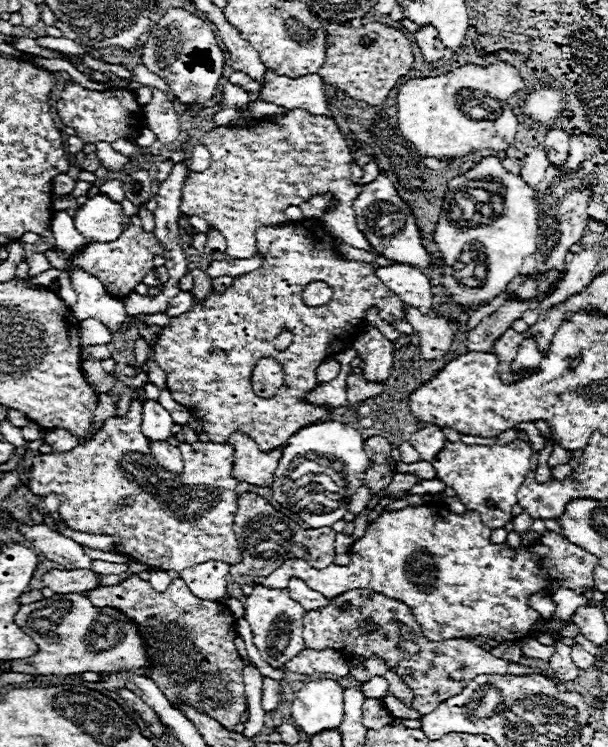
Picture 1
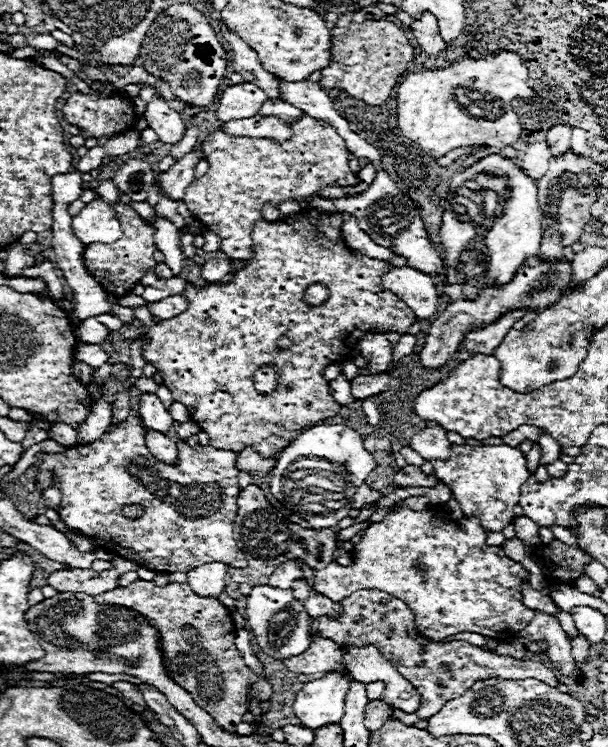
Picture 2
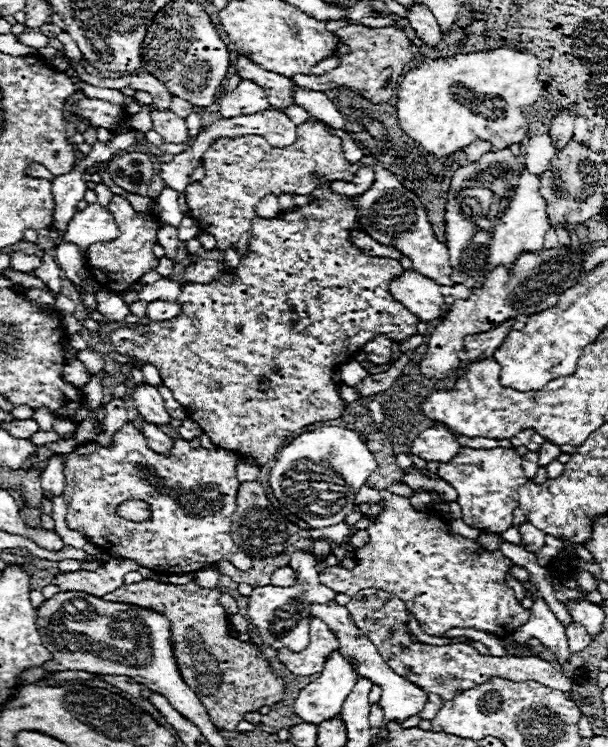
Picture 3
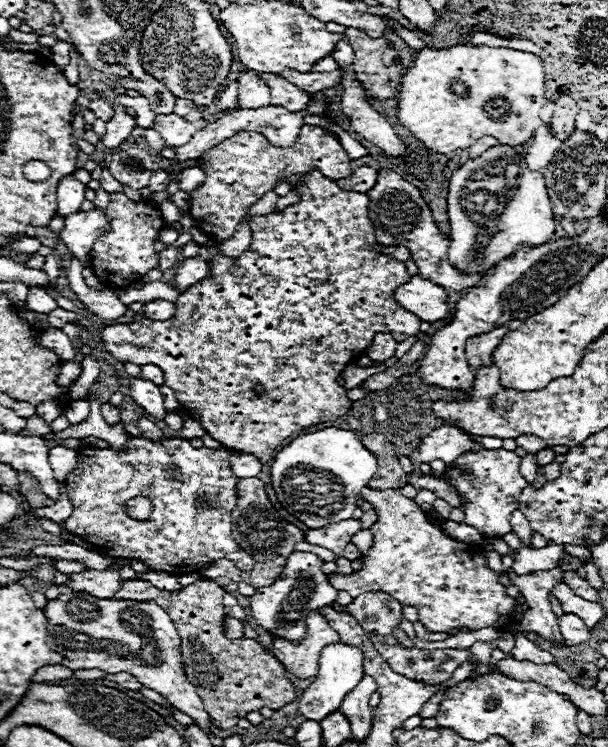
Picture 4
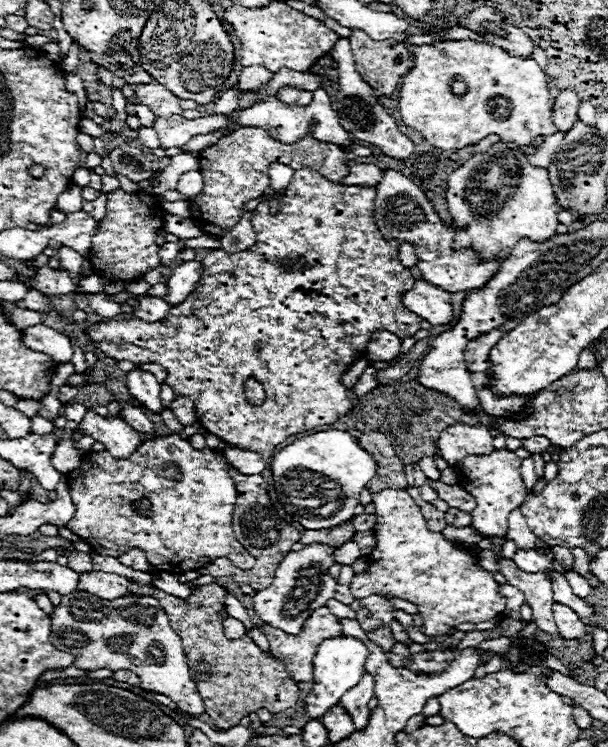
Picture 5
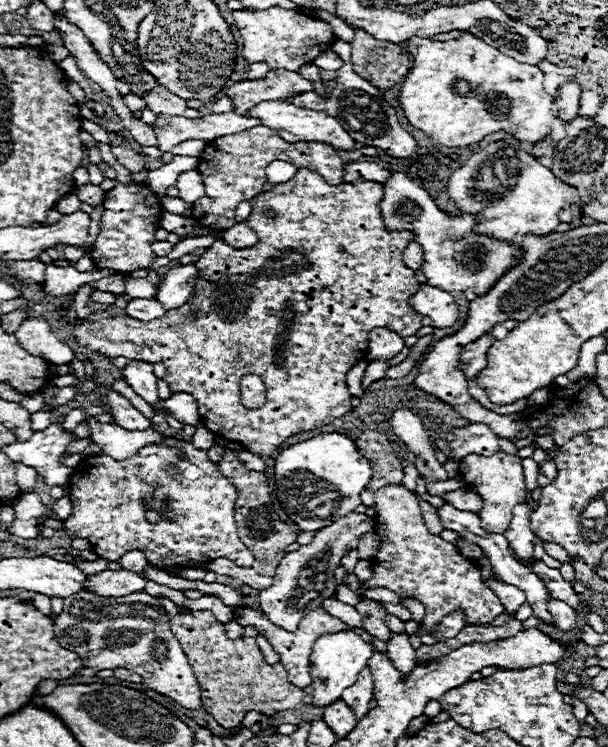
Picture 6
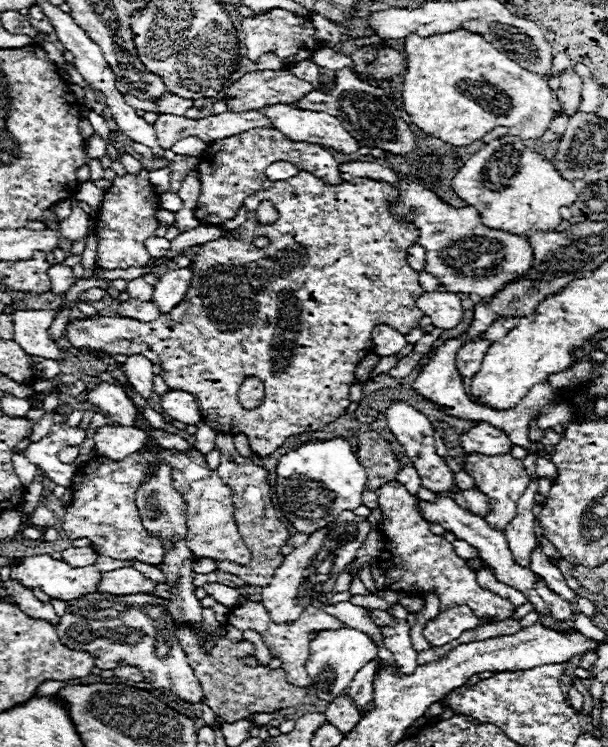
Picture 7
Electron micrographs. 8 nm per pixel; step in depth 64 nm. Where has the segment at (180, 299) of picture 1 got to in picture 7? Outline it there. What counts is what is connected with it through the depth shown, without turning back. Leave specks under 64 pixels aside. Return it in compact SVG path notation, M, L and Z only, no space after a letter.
M130 298L118 306L118 314L140 320L140 322L150 322L160 316L160 310L152 302L140 302L140 300Z

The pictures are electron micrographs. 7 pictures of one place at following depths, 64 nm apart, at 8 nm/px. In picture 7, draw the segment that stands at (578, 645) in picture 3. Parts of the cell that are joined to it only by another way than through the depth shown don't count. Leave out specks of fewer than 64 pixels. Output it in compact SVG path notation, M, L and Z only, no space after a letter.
M536 576L536 590L538 590L538 594L540 594L542 600L546 602L550 614L552 614L556 620L568 620L568 618L572 618L572 608L570 608L570 604L568 604L564 598L556 596L556 594L544 584L544 580L542 580L540 576Z

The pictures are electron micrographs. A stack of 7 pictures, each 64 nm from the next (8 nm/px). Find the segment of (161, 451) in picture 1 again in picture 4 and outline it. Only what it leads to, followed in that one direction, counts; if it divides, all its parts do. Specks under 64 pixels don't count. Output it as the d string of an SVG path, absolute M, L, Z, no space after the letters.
M146 416L138 418L134 424L136 424L136 426L138 426L138 430L142 432L142 436L144 436L144 438L148 438L148 440L152 440L152 442L158 442L158 440L162 440L162 438L164 438L164 436L162 436L162 432L156 428L156 424L154 424L154 422L150 422Z

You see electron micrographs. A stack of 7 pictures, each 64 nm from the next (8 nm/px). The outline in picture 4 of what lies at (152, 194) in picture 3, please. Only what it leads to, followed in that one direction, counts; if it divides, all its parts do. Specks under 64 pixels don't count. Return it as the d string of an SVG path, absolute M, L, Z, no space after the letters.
M160 169L152 172L152 176L148 186L153 193L165 191L167 188L167 184L168 174L164 170Z

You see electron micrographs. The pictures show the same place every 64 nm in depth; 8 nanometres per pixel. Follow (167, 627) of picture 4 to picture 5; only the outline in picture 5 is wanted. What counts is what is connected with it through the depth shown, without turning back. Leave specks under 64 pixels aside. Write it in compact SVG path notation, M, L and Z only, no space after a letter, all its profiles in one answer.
M72 592L68 596L62 596L62 602L58 608L54 608L52 618L52 644L56 648L64 648L64 652L70 652L76 662L76 668L82 670L98 670L108 668L112 672L116 670L130 670L142 680L144 690L152 690L158 694L168 696L176 706L188 714L204 714L204 704L198 694L198 688L190 676L190 668L182 650L182 642L178 634L170 628L168 614L160 606L160 602L152 596L124 596L120 600L100 600L98 596L92 596L88 592Z

